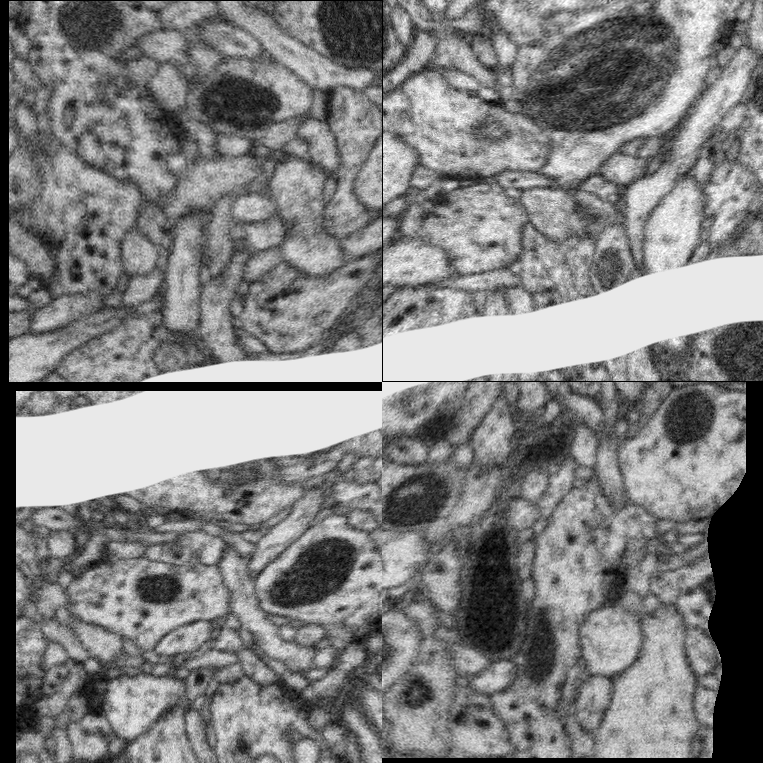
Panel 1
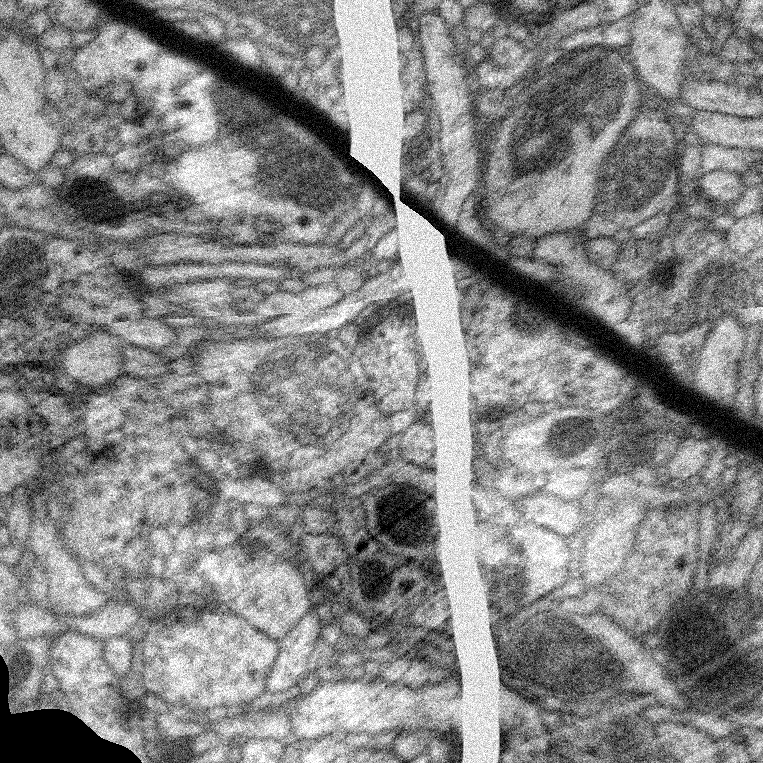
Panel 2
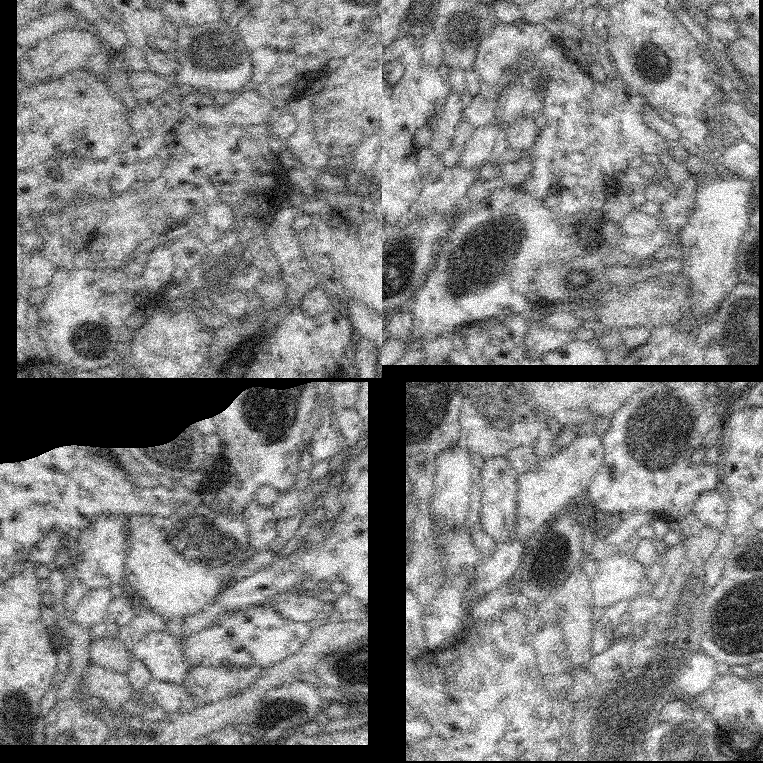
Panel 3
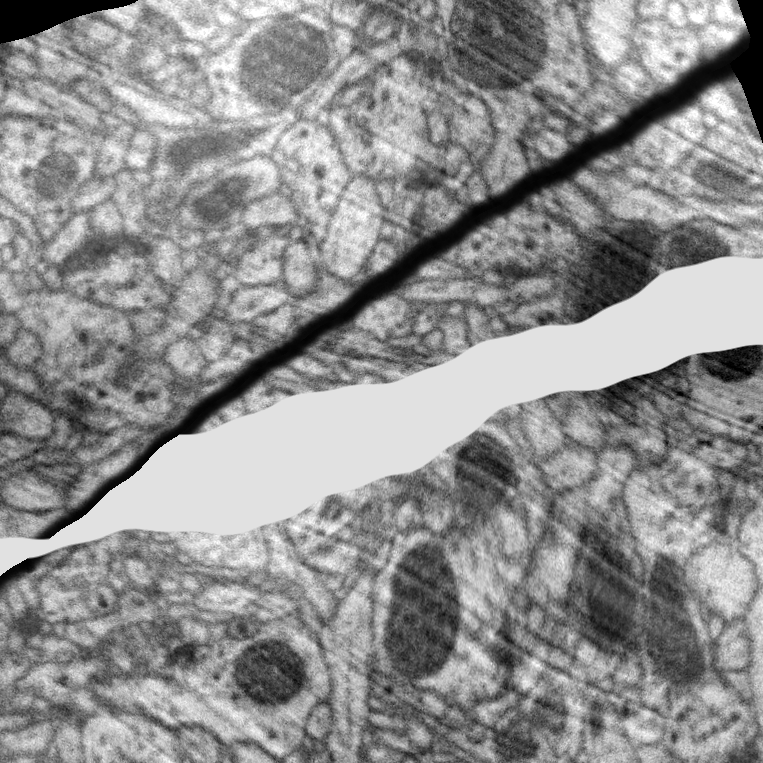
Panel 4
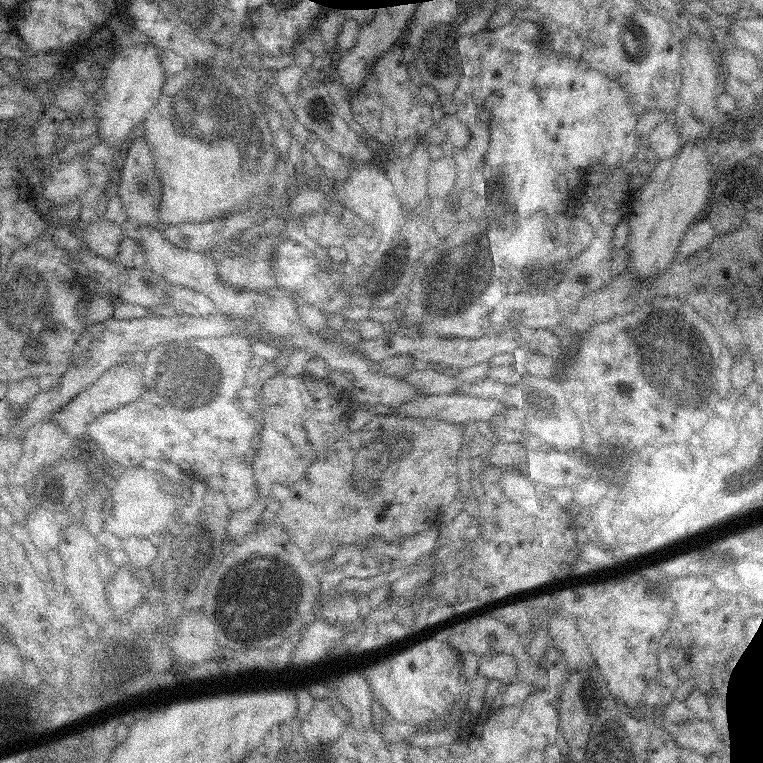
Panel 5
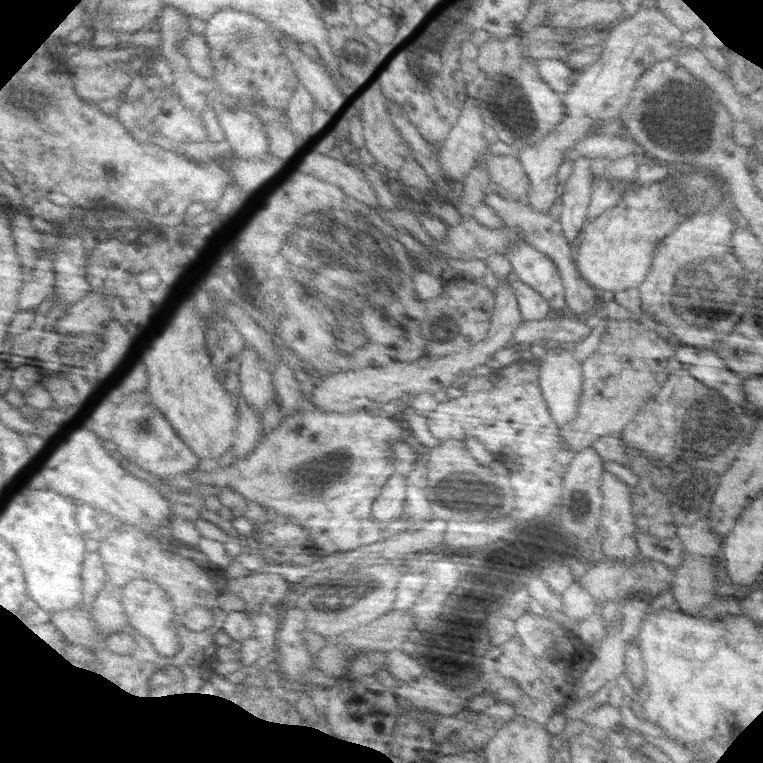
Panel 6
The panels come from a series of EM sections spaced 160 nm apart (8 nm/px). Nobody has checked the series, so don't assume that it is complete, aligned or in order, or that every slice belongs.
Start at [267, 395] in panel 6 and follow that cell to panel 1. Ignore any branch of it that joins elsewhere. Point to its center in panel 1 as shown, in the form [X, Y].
[212, 549]

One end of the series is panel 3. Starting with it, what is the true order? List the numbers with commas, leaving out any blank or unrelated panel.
3, 5, 2, 6, 1, 4

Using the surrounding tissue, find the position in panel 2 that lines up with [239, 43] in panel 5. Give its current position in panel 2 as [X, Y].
[571, 22]

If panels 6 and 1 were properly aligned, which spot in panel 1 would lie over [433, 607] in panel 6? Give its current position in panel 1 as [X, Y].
[472, 605]

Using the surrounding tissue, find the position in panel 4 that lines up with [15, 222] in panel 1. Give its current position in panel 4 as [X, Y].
[48, 381]

